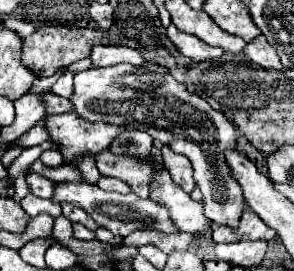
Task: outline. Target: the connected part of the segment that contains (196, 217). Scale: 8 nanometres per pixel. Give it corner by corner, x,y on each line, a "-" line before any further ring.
161,171
155,177
149,197
169,209
169,215
175,221
178,232
205,235
211,229
211,221
207,221
203,213
203,203
191,199
191,195
179,189
179,185
173,183
167,171

